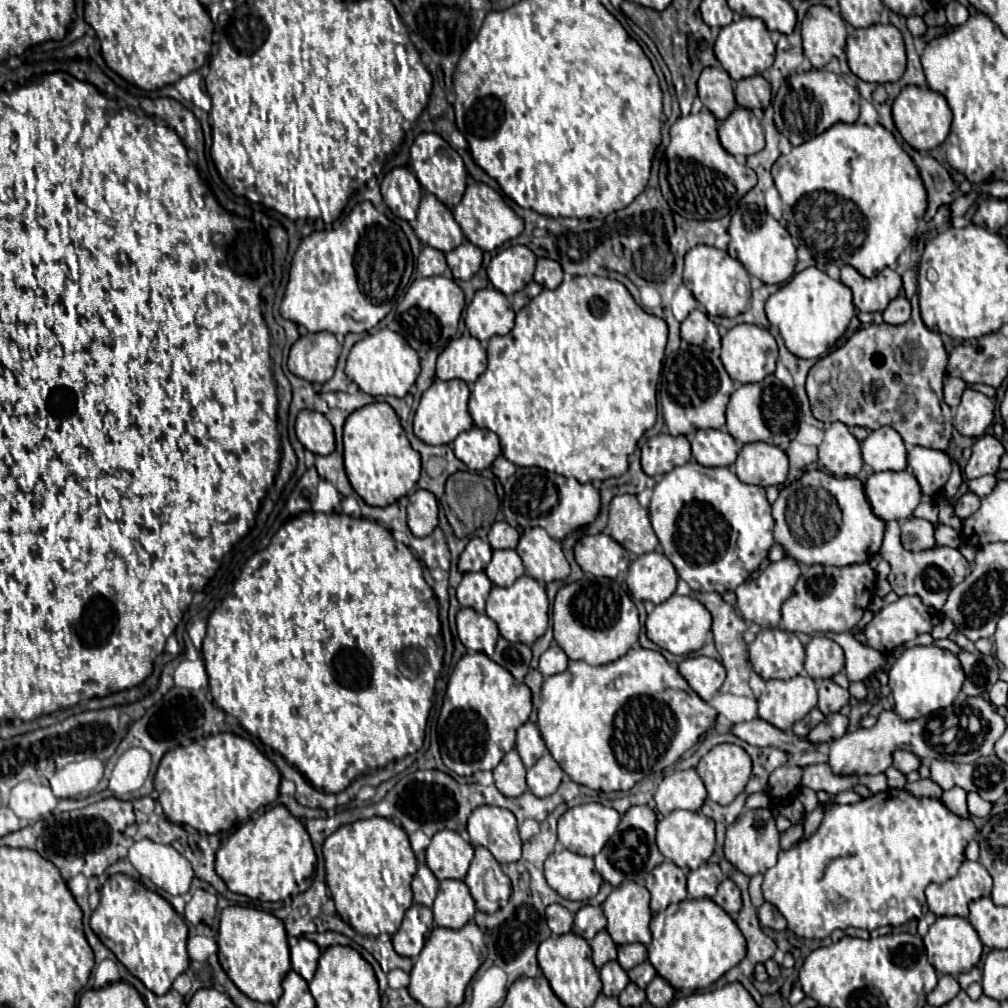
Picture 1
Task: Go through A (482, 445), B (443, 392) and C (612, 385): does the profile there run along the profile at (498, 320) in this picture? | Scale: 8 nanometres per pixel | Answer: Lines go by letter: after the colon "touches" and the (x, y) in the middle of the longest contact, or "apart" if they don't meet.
A: apart
B: apart
C: touches (503, 334)

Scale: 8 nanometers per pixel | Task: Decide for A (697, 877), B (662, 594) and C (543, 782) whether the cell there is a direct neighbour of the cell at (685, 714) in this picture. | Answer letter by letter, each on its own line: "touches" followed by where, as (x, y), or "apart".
A: apart
B: apart
C: touches (556, 762)

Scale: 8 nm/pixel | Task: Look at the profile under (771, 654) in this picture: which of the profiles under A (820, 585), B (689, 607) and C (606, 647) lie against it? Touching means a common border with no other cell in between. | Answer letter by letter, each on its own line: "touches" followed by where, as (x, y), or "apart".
A: touches (788, 630)
B: apart
C: apart

